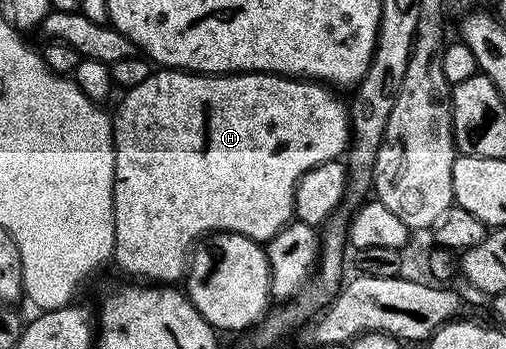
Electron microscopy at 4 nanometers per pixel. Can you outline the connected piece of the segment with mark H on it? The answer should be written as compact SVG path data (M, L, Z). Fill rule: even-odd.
M160 68L158 71L152 71L149 79L145 83L137 83L137 87L126 90L122 94L123 98L119 101L115 113L113 109L113 120L111 123L111 134L115 140L115 182L113 183L113 227L115 228L115 252L113 254L114 264L119 264L119 269L123 273L128 273L128 278L138 279L143 283L179 283L187 276L191 254L200 239L206 239L213 233L240 233L249 239L266 243L271 241L275 236L284 229L289 222L295 217L295 188L298 181L311 168L317 168L319 164L338 161L348 152L349 142L353 134L349 124L349 109L346 104L343 105L331 93L332 90L326 84L316 83L310 79L296 79L293 77L280 77L278 73L228 73L226 75L208 75L205 73L188 73L182 69Z

